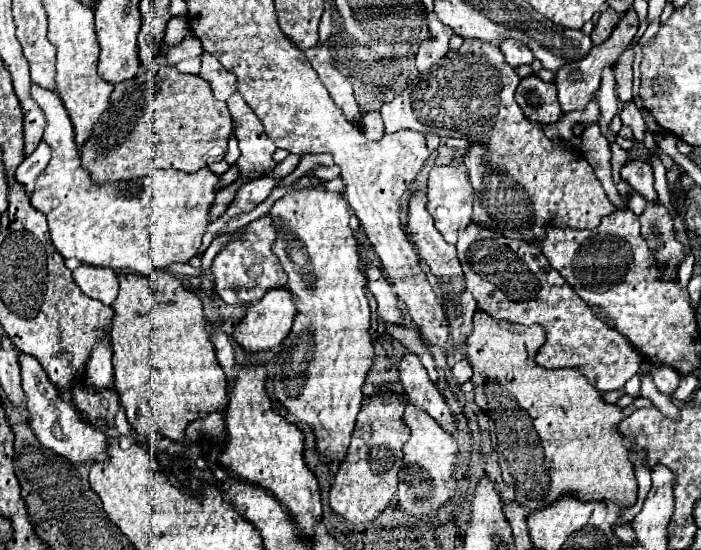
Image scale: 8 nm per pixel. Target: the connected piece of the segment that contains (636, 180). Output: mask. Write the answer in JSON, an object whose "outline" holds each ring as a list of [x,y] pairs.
{"outline":[[[630,160],[622,168],[622,178],[630,186],[645,198],[650,204],[658,200],[658,194],[654,189],[654,176],[652,176],[652,166],[642,160]]]}

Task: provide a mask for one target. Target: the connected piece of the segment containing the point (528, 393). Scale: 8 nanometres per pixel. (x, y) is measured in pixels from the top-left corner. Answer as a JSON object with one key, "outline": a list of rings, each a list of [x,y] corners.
{"outline":[[[476,312],[474,316],[474,332],[466,342],[466,356],[474,368],[472,382],[476,384],[476,404],[484,404],[484,384],[504,384],[508,388],[508,396],[520,404],[520,412],[528,412],[528,420],[532,420],[532,428],[536,428],[536,436],[540,436],[540,448],[544,448],[544,460],[548,460],[548,504],[554,504],[562,496],[574,496],[582,502],[612,502],[618,508],[630,508],[636,504],[636,476],[634,466],[630,462],[630,452],[624,446],[624,438],[618,432],[618,424],[622,420],[622,410],[614,404],[602,402],[600,392],[584,380],[582,372],[574,368],[564,370],[548,370],[534,362],[534,356],[544,342],[544,330],[536,326],[508,324],[504,320],[490,320],[488,314]]]}

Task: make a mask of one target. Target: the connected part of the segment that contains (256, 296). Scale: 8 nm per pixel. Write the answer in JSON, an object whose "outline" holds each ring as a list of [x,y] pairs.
{"outline":[[[270,214],[250,222],[238,232],[238,238],[230,240],[214,258],[212,262],[212,276],[214,276],[214,290],[226,304],[250,304],[260,300],[272,288],[286,286],[286,272],[282,270],[278,258],[272,252],[272,244],[276,242],[276,226]]]}

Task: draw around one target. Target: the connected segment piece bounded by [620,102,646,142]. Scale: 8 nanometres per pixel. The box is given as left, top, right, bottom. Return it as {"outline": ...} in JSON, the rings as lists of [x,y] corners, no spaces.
{"outline":[[[630,102],[628,106],[622,108],[620,118],[622,118],[622,122],[624,122],[628,128],[632,128],[632,132],[634,132],[634,140],[642,142],[642,138],[644,138],[644,130],[646,130],[646,124],[644,124],[644,118],[642,118],[642,114],[640,114],[640,110],[636,108],[634,102]]]}

